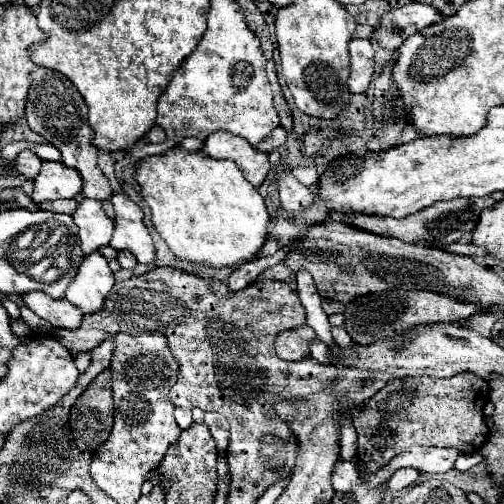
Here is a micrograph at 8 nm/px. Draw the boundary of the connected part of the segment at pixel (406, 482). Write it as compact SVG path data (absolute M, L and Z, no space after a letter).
M407 467L407 469L399 469L399 471L395 471L393 475L391 475L391 479L387 481L387 489L389 491L403 491L405 487L409 487L409 485L413 485L417 479L419 479L419 471L417 469L411 469L411 467Z

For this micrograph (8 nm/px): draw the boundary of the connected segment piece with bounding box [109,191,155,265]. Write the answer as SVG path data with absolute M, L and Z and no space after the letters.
M125 191L115 193L111 199L115 207L115 233L111 237L111 247L117 251L131 251L139 263L155 263L155 245L143 223L143 211L135 205Z

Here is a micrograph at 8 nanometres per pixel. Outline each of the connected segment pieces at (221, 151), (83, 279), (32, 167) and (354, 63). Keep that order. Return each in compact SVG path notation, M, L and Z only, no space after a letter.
M215 131L205 139L205 145L201 149L205 155L213 159L231 159L237 163L237 167L243 171L245 179L259 187L267 173L271 171L269 157L261 151L255 151L253 145L249 145L243 137L237 137L229 131Z
M97 251L85 257L77 271L77 277L65 291L65 299L77 305L85 315L91 315L103 309L105 297L109 295L113 285L113 271L107 259Z
M25 149L25 151L19 153L19 157L15 161L15 167L21 175L25 175L29 179L35 179L39 169L41 169L41 159L31 149Z
M353 39L349 43L351 57L351 75L349 75L349 91L365 93L373 73L375 73L375 49L369 39Z

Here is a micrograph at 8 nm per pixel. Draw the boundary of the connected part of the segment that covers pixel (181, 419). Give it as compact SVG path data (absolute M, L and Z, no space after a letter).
M175 407L175 419L179 423L181 429L189 429L191 423L193 423L193 417L191 417L191 409L181 409L181 407Z

